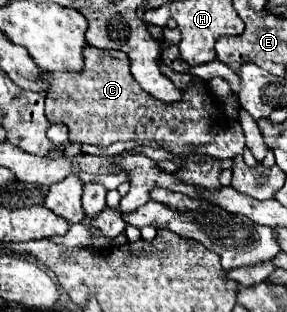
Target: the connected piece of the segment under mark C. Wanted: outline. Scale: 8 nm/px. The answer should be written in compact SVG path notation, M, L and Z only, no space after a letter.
M86 45L86 49L84 49L84 63L86 63L86 71L82 71L80 75L76 75L76 73L44 73L46 75L46 81L52 85L52 89L46 93L46 119L50 121L50 123L64 123L68 129L70 129L70 139L72 139L72 143L94 143L94 145L100 145L100 147L106 147L106 145L112 145L112 143L116 143L116 141L126 141L126 139L156 139L164 149L168 149L168 151L172 151L172 153L192 153L192 145L206 145L206 143L210 143L214 137L216 137L216 131L214 131L214 127L212 127L212 123L216 121L216 119L220 119L218 115L220 115L220 109L218 109L218 105L214 103L214 99L212 99L212 95L208 93L208 87L202 83L202 85L198 85L198 87L190 87L190 89L186 89L184 91L184 99L180 101L180 103L160 103L158 99L152 99L146 91L142 91L142 87L132 79L132 73L130 73L130 59L128 59L128 55L124 55L122 51L96 51L96 47L92 47L92 45Z

